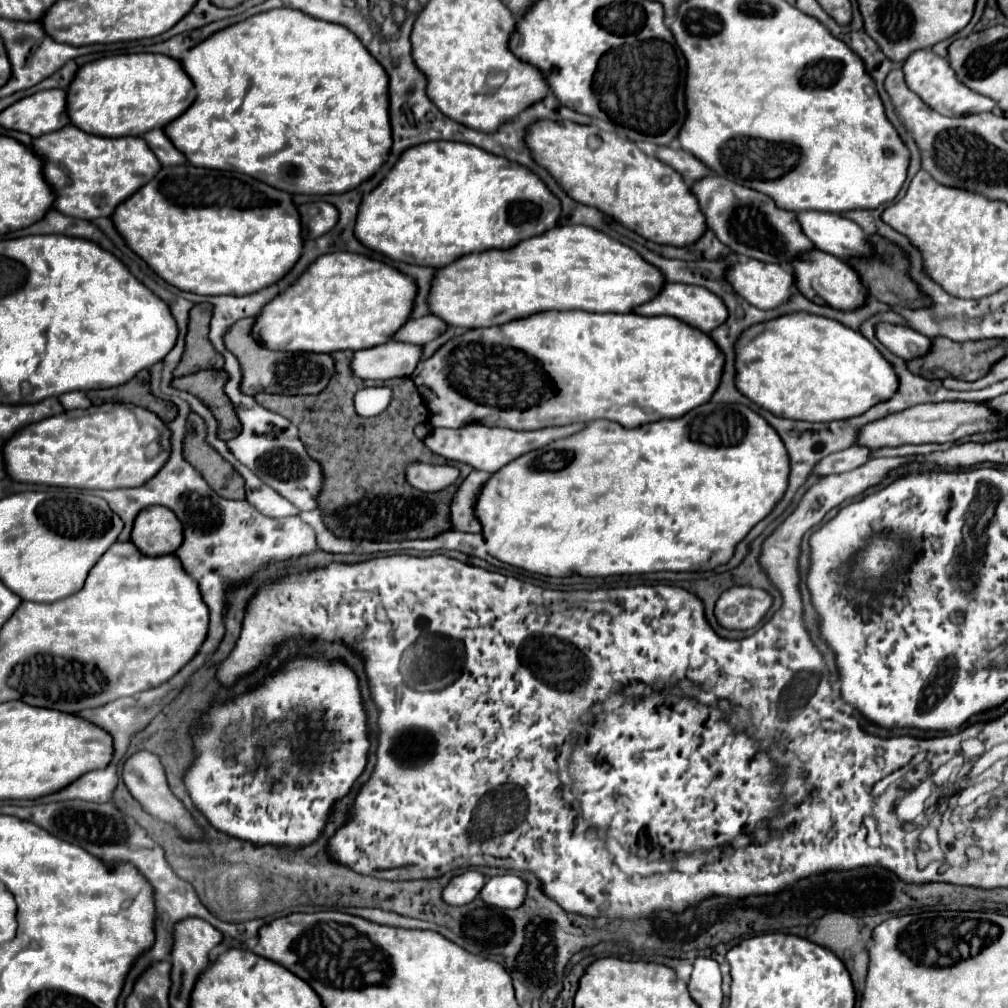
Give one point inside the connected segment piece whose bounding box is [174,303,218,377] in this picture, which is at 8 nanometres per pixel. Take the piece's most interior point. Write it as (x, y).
(199, 354)

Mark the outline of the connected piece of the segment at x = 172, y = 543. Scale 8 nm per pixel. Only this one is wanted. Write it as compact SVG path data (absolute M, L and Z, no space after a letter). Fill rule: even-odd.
M146 507L132 527L132 543L144 555L170 555L182 545L182 523L164 507Z

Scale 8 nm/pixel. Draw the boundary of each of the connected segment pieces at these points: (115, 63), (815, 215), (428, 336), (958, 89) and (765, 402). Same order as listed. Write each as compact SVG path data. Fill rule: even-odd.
M132 53L132 55L112 55L102 57L96 61L90 61L82 65L70 85L66 87L66 105L68 105L68 117L72 125L78 129L84 129L86 133L100 135L100 137L126 137L134 135L140 137L146 131L166 127L170 121L180 117L196 99L196 93L190 89L186 93L186 73L182 65L168 57L158 53Z
M800 211L796 221L800 223L804 235L814 243L814 247L826 253L832 253L840 259L870 253L870 243L854 221L820 211Z
M426 315L426 317L420 317L420 319L406 321L396 331L394 341L404 341L404 343L412 343L412 345L426 345L428 341L436 339L444 331L446 331L444 321L440 321L438 317Z
M924 49L924 51L916 51L912 53L906 61L904 61L904 79L906 85L922 97L922 101L926 105L930 105L934 111L940 111L940 115L946 117L960 117L960 115L968 115L968 113L982 113L982 111L992 111L996 107L996 103L980 93L972 93L972 89L966 89L966 85L962 85L954 71L950 69L948 61L940 55L936 55L932 49Z
M806 311L788 313L772 321L754 325L736 341L736 387L744 397L768 409L778 417L802 421L838 421L862 415L872 405L886 401L898 389L898 377L892 365L878 353L878 349L858 331Z

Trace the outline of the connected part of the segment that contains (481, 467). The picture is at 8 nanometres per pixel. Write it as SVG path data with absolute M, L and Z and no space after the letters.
M470 423L470 425L458 427L458 429L430 429L422 441L432 453L438 453L450 461L466 463L478 471L496 473L498 469L502 469L506 463L514 461L516 457L520 457L532 449L538 449L542 445L548 445L554 439L568 437L580 429L584 429L584 425L574 425L574 423L562 425L562 427L544 427L544 429L536 429L536 431L514 431L514 429L500 429L500 427L486 427L480 423Z

